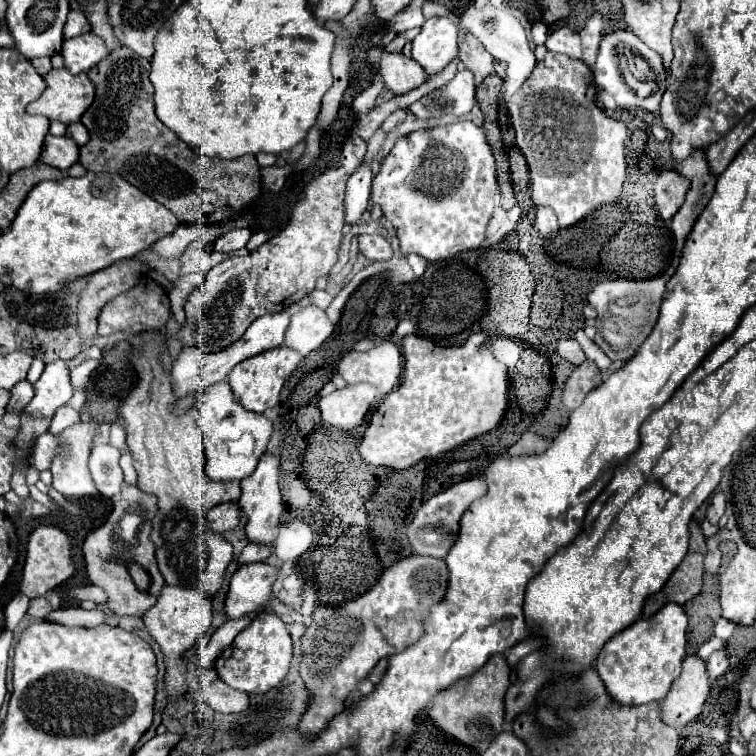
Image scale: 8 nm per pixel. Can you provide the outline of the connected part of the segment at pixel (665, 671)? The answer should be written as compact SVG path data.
M676 602L662 606L650 618L638 618L632 626L612 636L596 658L598 674L606 688L620 704L646 704L662 702L672 682L680 674L682 660L686 658L686 626L688 616Z

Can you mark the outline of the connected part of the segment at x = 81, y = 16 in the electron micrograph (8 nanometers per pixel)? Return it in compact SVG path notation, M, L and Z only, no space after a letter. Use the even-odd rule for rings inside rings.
M72 10L68 14L68 22L64 26L64 38L76 38L90 32L90 20L86 18L84 12L80 10Z

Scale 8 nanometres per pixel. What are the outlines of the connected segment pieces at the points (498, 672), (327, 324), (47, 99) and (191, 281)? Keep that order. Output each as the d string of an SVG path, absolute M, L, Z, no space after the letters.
M502 654L492 656L486 666L470 680L460 680L454 684L454 688L448 688L446 692L440 692L432 704L432 710L428 710L428 722L440 730L448 732L448 736L460 744L470 744L472 748L486 750L492 740L502 732L504 724L504 696L510 686L510 666Z
M304 306L292 314L290 328L286 330L286 346L294 348L302 356L316 350L334 330L326 312L316 306Z
M68 68L50 70L44 76L44 82L46 90L26 108L26 112L42 114L64 124L78 122L96 94L96 88L86 72L74 76Z
M186 274L186 276L180 276L176 282L172 282L168 290L168 298L170 298L172 314L178 324L184 322L184 302L190 298L192 290L200 286L202 280L204 280L204 274Z

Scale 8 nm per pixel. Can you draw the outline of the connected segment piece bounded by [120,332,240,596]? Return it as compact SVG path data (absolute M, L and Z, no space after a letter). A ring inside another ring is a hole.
M148 332L144 338L148 340L144 350L132 358L140 380L120 406L120 414L126 422L126 444L138 472L138 488L156 494L160 504L152 530L158 568L166 584L192 584L214 596L220 590L224 570L232 560L232 546L222 536L210 532L204 526L202 516L222 502L238 500L240 484L236 480L214 482L206 476L200 432L192 414L186 412L184 416L176 416L172 412L172 404L176 400L170 392L170 376L158 362L160 336L158 332Z

